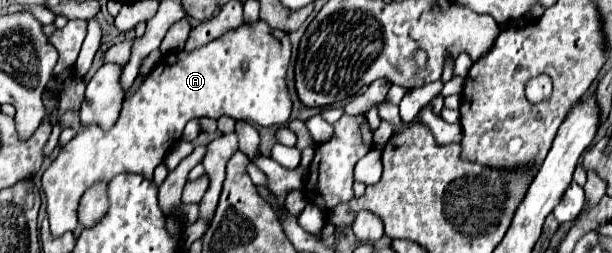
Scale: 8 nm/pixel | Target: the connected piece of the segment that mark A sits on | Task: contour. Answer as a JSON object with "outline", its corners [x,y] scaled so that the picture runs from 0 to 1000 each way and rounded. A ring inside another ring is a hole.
{"outline":[[[422,79],[415,95],[399,95],[389,119],[369,126],[366,142],[340,166],[337,182],[317,198],[317,206],[278,206],[271,229],[265,221],[255,269],[235,308],[235,324],[219,356],[216,379],[203,395],[199,443],[193,482],[170,522],[160,490],[147,490],[134,506],[124,545],[118,545],[108,577],[98,585],[92,632],[78,656],[78,672],[69,696],[69,743],[75,751],[78,783],[78,862],[82,862],[82,909],[95,917],[92,933],[105,917],[124,917],[127,870],[124,870],[124,806],[147,743],[147,727],[160,711],[183,711],[186,696],[199,680],[229,688],[239,711],[248,711],[248,680],[258,648],[268,640],[268,617],[281,569],[288,569],[297,538],[297,514],[307,474],[314,466],[359,466],[376,458],[382,474],[415,482],[422,498],[461,498],[474,466],[474,372],[467,356],[467,277],[474,253],[474,182],[461,206],[458,158],[448,150],[444,111]],[[395,245],[405,253],[405,277],[395,277]]]}

